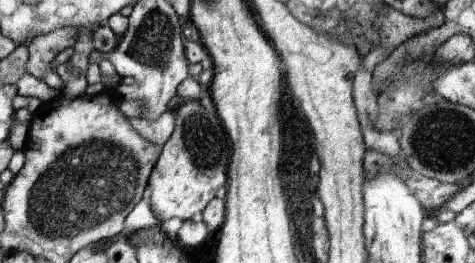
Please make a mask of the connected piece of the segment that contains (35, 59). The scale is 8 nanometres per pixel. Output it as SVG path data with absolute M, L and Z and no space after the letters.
M61 27L34 38L28 45L27 73L45 81L52 89L62 91L64 77L58 75L56 70L52 70L50 64L58 53L68 47L73 47L77 42L77 29L80 28Z

